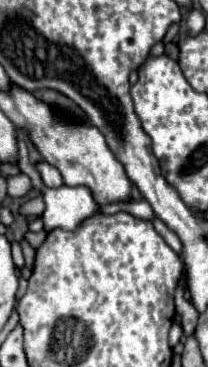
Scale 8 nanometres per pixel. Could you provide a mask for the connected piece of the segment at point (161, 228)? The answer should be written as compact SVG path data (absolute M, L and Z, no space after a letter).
M154 218L152 220L152 224L154 224L154 228L156 228L156 232L164 238L164 242L176 252L176 254L180 254L182 256L182 242L180 242L180 238L176 236L176 232L172 232L162 220L158 220L158 218Z

